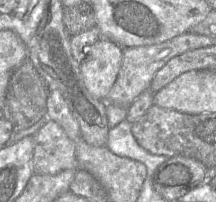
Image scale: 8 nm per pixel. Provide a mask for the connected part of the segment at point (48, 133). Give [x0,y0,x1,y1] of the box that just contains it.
[33,120,79,175]

